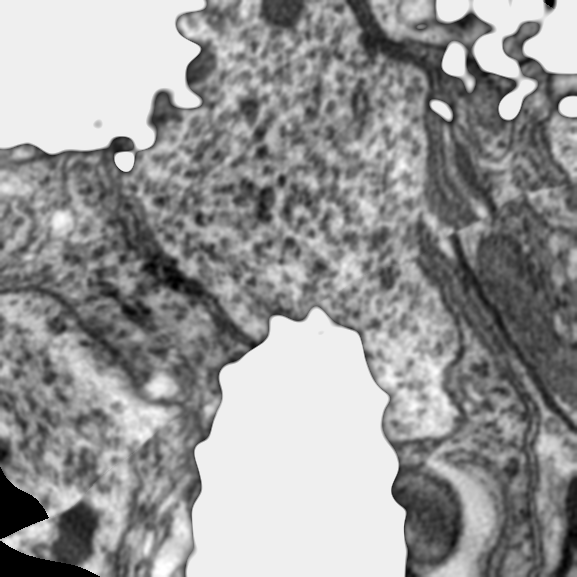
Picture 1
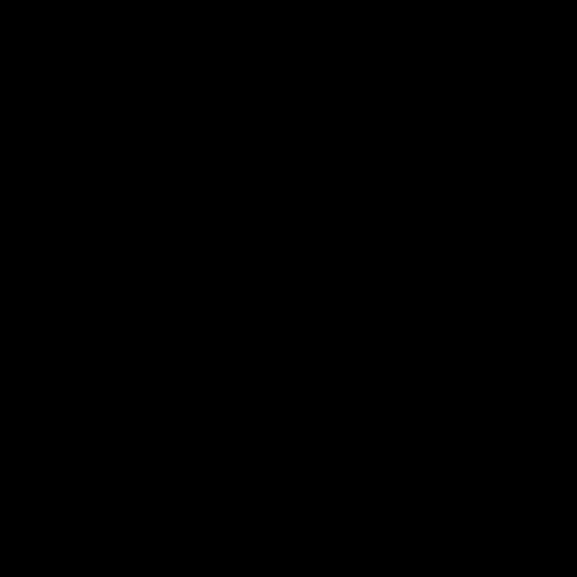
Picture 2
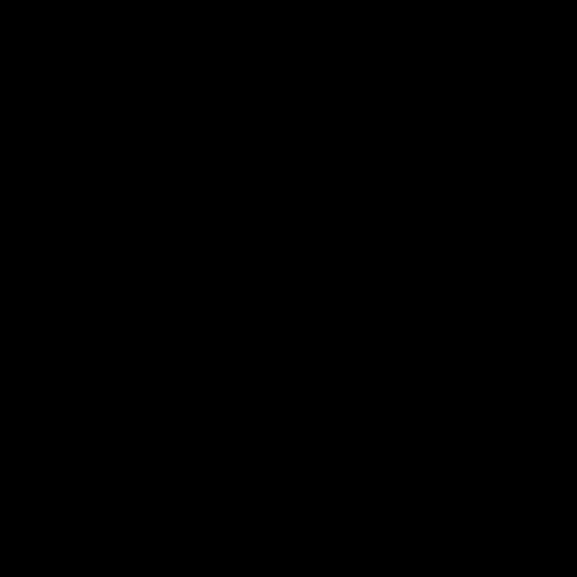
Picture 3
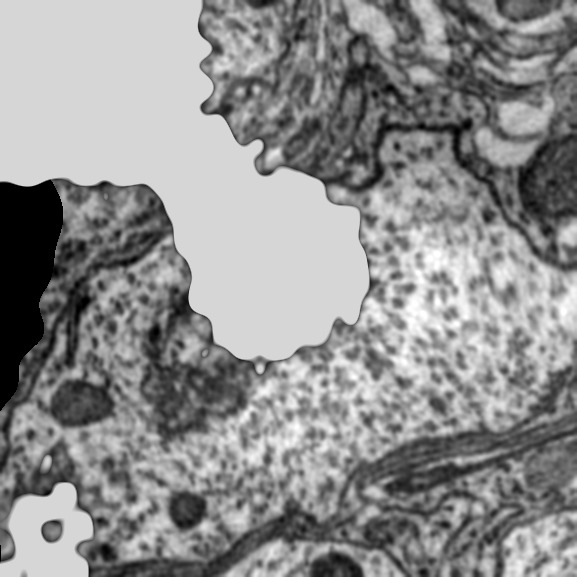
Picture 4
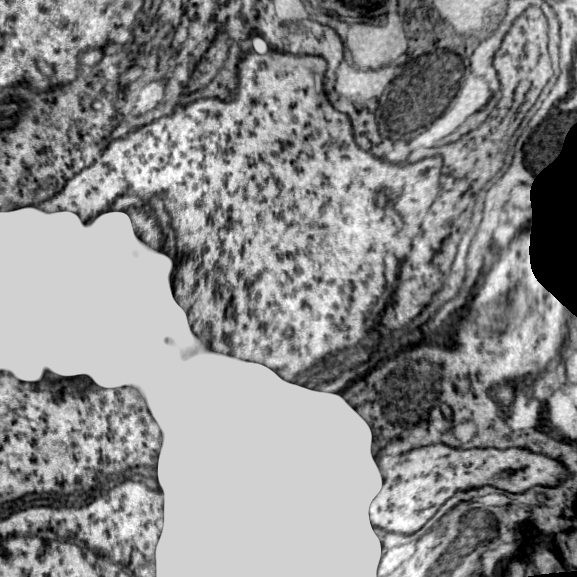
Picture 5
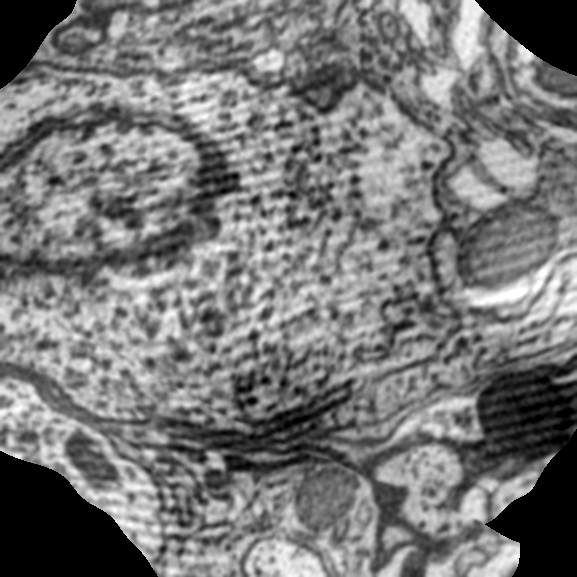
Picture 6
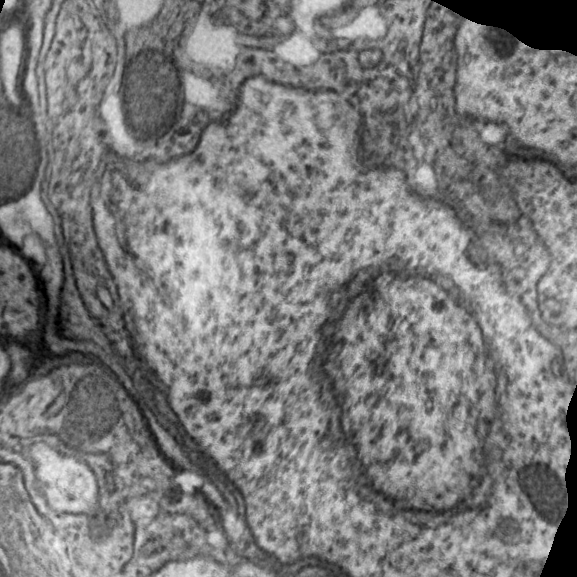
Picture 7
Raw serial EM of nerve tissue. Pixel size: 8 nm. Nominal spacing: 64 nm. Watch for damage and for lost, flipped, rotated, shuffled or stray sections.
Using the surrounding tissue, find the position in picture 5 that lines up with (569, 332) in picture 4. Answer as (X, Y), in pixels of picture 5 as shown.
(402, 217)

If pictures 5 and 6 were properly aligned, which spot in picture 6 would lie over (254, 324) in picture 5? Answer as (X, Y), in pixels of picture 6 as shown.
(225, 352)

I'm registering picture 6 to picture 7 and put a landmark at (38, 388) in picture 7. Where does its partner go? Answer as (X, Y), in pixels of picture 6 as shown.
(362, 537)

